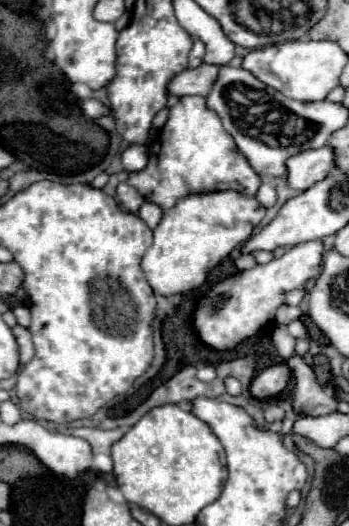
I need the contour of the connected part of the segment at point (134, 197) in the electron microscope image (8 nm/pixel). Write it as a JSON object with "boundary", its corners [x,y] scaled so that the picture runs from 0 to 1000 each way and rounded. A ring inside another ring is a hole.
{"boundary":[[[347,346],[335,354],[335,376],[352,388],[352,395],[364,395],[370,403],[393,403],[398,392],[410,388],[410,373],[398,369],[398,361],[364,346]]]}

